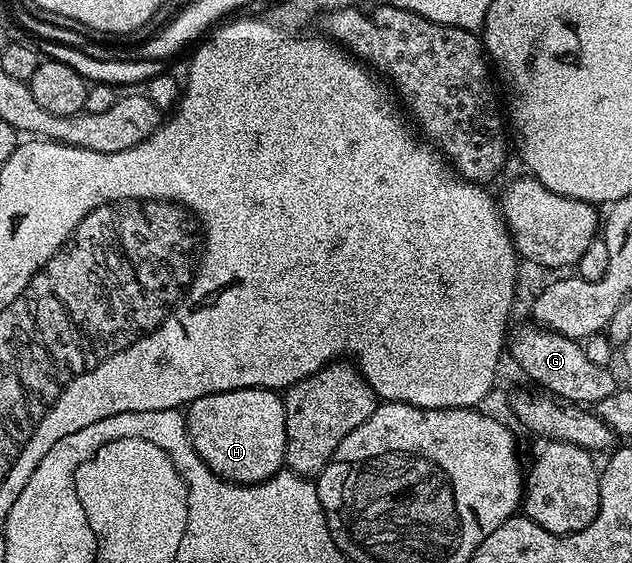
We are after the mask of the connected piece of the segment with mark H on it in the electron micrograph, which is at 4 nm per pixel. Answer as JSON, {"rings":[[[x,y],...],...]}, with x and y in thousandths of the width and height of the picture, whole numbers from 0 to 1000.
{"rings":[[[389,687],[326,702],[299,718],[293,742],[305,798],[339,844],[364,858],[411,858],[449,835],[454,812],[451,726],[446,707],[434,693]]]}

